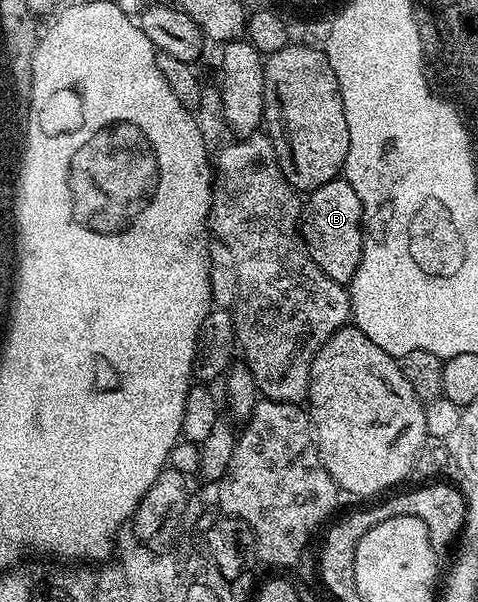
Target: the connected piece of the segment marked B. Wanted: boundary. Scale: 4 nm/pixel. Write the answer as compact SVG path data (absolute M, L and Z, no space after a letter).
M339 176L328 184L309 191L307 198L310 199L302 202L302 212L298 220L306 250L329 278L348 284L352 276L356 276L356 268L362 259L364 227L360 196L356 196L352 184L348 184L345 177Z

